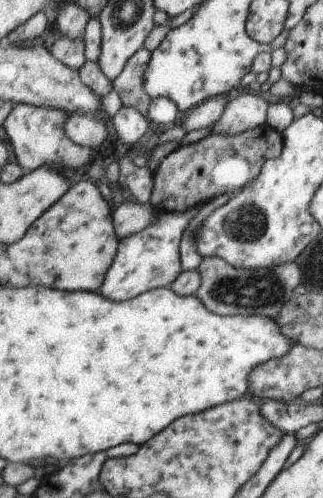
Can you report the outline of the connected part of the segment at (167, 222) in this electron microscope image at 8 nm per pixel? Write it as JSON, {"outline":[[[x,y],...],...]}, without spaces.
{"outline":[[[201,205],[186,212],[159,212],[159,218],[147,228],[119,239],[117,254],[105,274],[100,293],[109,300],[123,302],[159,287],[170,287],[181,274],[180,242],[189,222],[197,216]]]}

